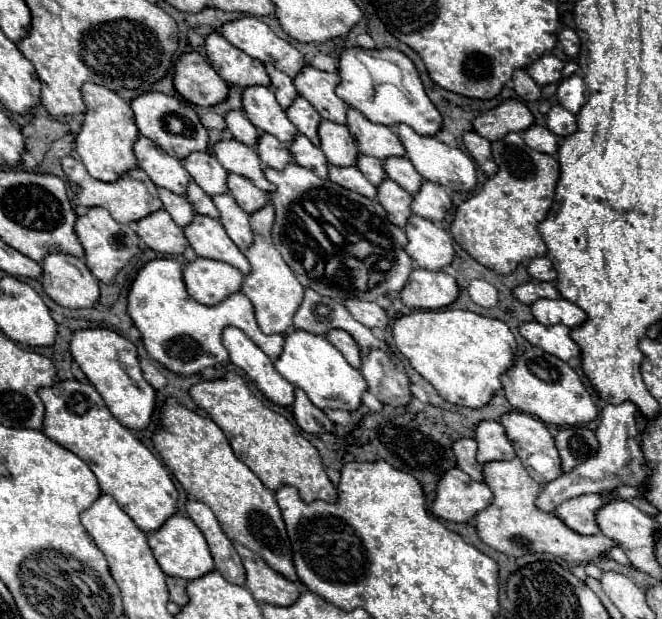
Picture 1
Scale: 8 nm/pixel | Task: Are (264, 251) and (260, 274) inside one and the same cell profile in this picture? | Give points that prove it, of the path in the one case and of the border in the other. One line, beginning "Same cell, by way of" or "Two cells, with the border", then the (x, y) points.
Same cell, by way of (263, 271)

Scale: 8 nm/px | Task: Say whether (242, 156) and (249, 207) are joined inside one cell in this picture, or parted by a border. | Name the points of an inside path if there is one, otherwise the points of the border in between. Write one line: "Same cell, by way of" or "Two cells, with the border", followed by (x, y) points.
Two cells, with the border (228, 173), (245, 176), (257, 188), (269, 193)

